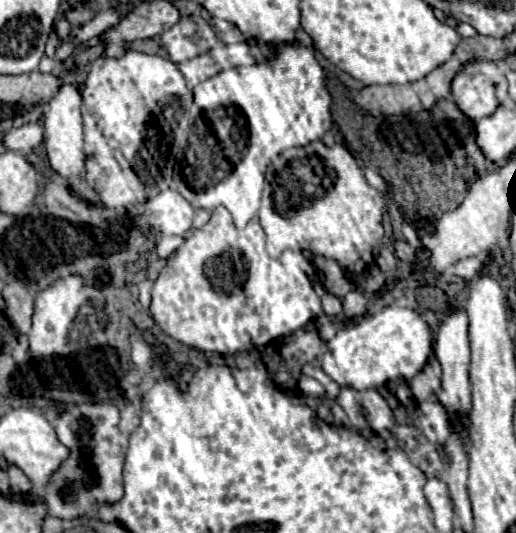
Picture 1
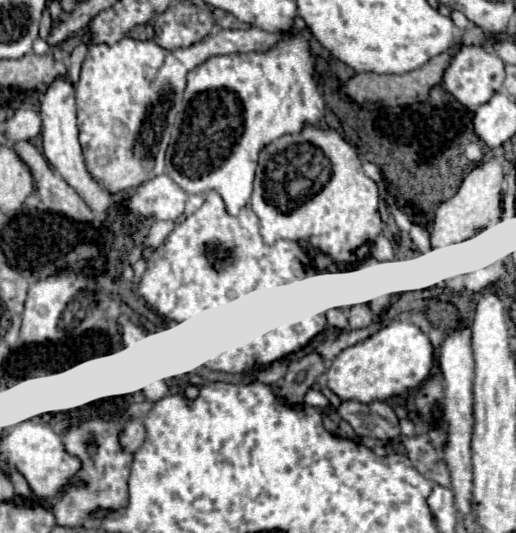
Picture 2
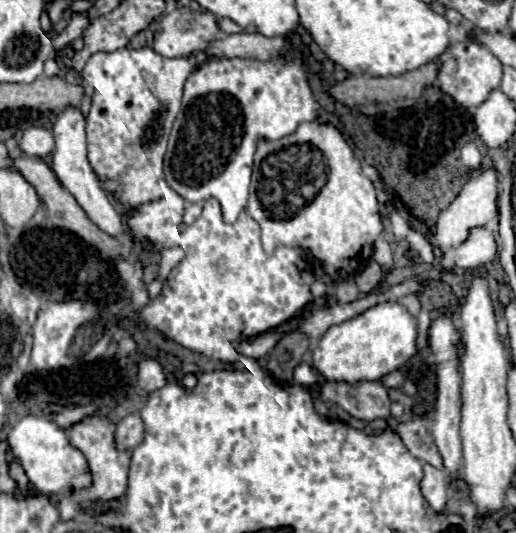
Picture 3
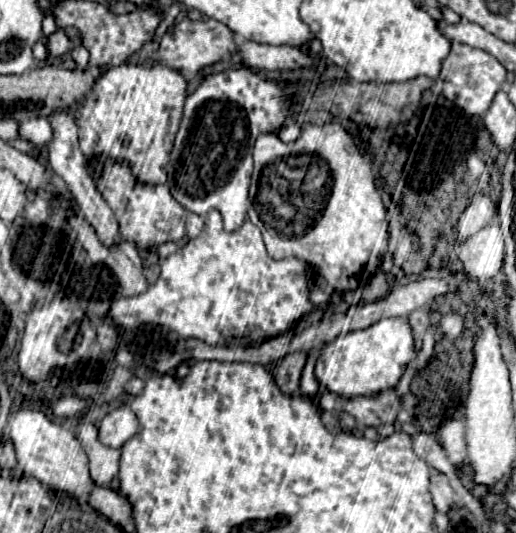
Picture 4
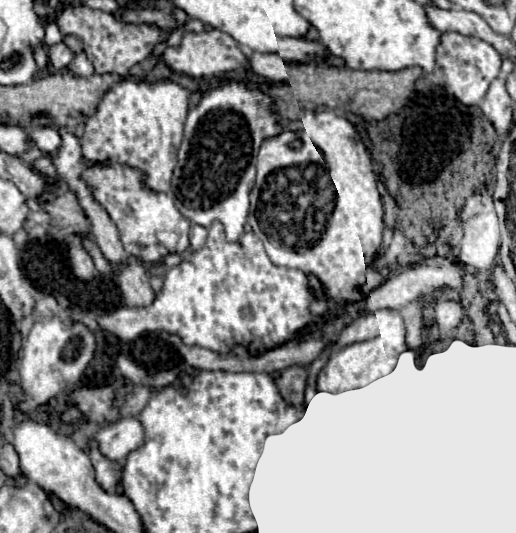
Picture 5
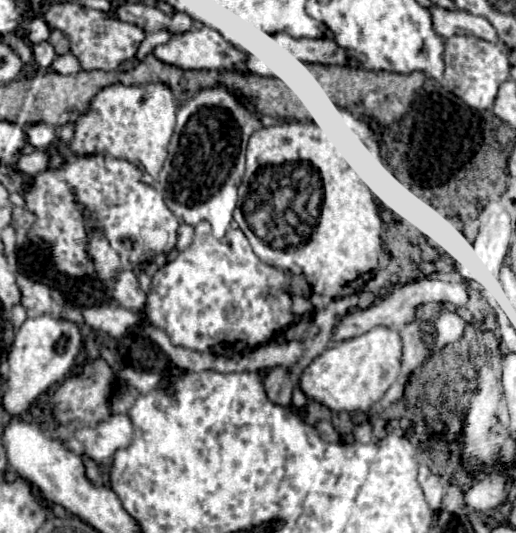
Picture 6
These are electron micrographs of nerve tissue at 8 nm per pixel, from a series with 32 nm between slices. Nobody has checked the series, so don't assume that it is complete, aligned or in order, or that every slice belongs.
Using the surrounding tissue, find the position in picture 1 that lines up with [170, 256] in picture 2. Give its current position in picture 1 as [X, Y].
[177, 274]

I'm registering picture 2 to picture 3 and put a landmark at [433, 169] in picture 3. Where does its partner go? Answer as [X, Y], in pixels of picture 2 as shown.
[434, 166]

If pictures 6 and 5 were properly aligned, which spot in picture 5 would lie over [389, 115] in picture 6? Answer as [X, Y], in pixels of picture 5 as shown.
[378, 113]

